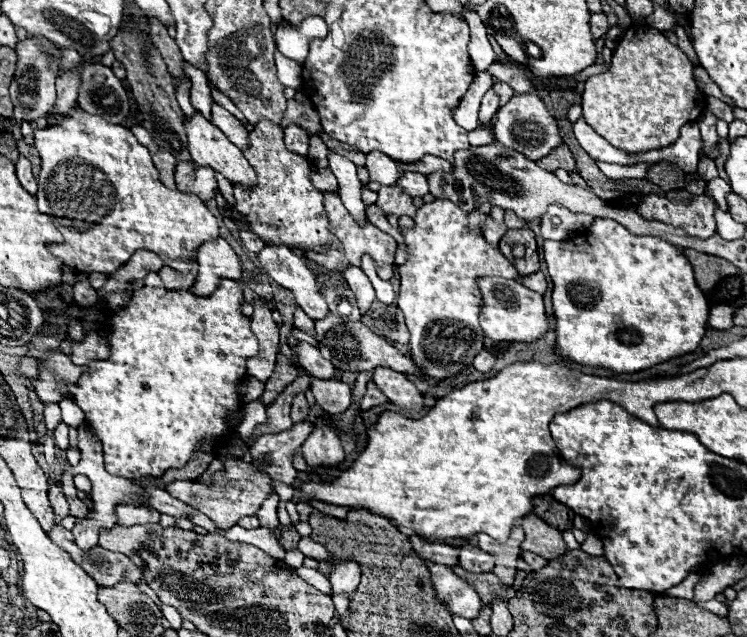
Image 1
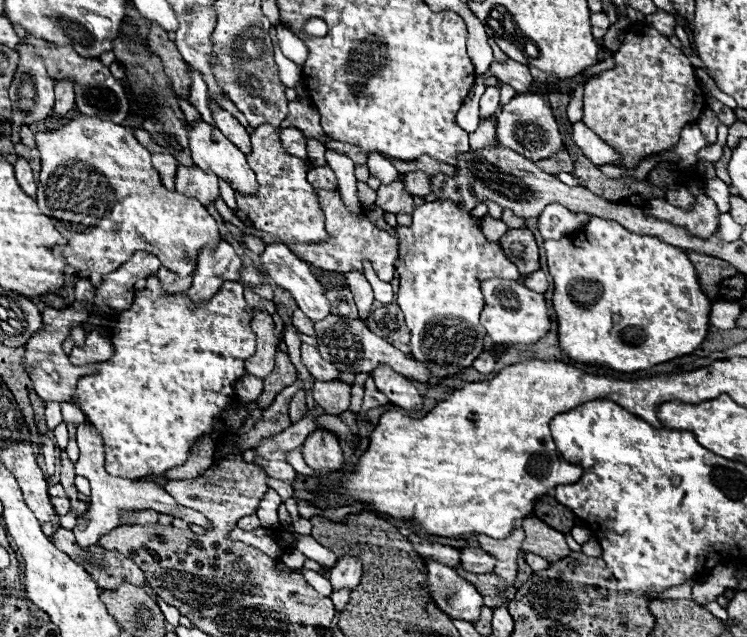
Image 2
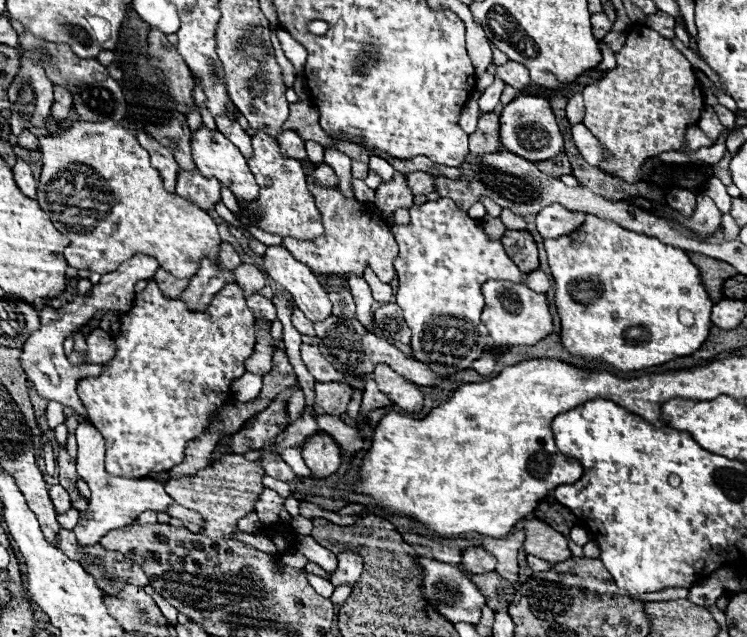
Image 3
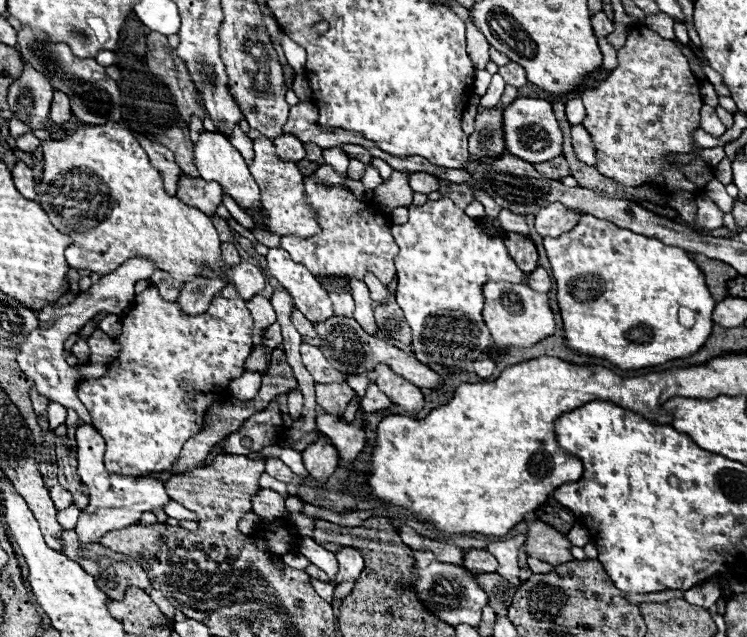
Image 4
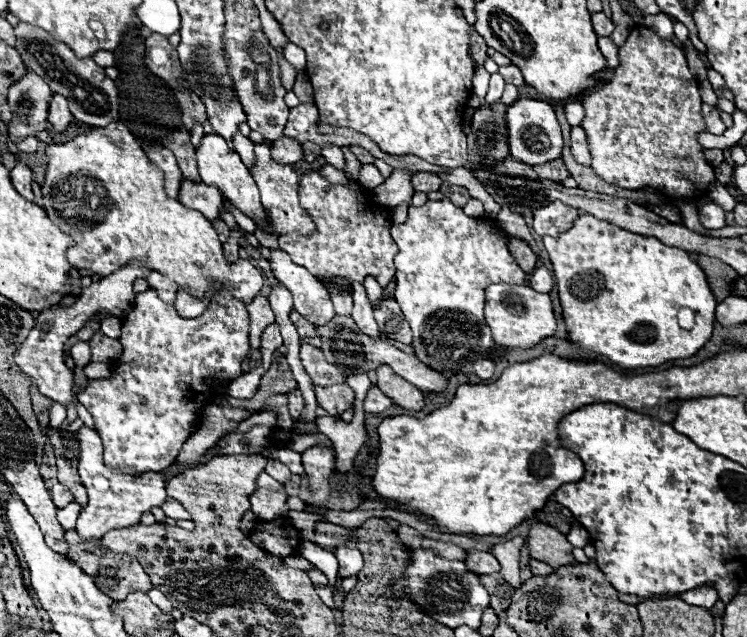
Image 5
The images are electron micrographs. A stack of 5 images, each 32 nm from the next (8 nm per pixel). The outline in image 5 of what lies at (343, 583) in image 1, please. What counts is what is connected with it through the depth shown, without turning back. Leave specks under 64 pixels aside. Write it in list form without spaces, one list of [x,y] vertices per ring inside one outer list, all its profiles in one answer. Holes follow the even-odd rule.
[[[350,534],[350,540],[348,544],[338,544],[336,548],[336,558],[340,562],[340,578],[348,578],[348,576],[354,576],[362,570],[362,554],[358,552],[356,548],[356,542],[354,536]]]

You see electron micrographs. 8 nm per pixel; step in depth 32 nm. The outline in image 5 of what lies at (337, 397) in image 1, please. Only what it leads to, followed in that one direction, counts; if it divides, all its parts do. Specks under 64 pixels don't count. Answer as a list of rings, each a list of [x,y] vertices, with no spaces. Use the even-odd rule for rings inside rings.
[[[334,384],[328,388],[316,386],[316,400],[330,416],[340,416],[344,410],[352,406],[354,392],[346,384]]]

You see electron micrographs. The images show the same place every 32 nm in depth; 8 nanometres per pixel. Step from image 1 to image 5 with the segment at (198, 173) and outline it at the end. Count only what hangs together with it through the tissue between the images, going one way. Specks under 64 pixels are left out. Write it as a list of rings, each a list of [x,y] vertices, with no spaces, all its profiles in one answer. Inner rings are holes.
[[[182,182],[178,200],[186,204],[186,208],[194,208],[202,212],[210,222],[218,220],[218,212],[222,206],[222,196],[216,188],[206,186],[206,184],[192,184],[192,182]]]

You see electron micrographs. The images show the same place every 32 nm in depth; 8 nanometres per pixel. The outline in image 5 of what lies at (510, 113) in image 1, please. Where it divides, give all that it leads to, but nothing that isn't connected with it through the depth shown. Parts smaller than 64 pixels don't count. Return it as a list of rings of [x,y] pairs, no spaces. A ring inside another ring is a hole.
[[[520,98],[512,106],[508,106],[506,112],[508,120],[508,140],[510,140],[510,156],[522,160],[524,164],[546,164],[548,160],[556,160],[562,156],[564,140],[560,132],[560,124],[556,120],[554,108],[548,102],[542,100],[530,100],[530,98]]]

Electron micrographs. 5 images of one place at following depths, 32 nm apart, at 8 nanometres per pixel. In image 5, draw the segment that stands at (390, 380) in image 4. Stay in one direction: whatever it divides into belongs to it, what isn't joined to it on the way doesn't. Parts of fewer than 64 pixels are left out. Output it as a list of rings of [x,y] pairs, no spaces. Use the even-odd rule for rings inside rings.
[[[380,366],[376,368],[378,374],[378,388],[392,398],[394,404],[406,408],[406,410],[422,410],[424,408],[424,392],[412,386],[410,382],[402,380],[398,374],[392,372],[392,368]]]

